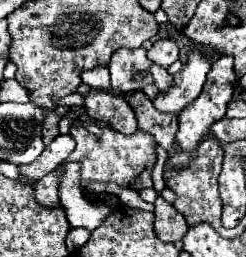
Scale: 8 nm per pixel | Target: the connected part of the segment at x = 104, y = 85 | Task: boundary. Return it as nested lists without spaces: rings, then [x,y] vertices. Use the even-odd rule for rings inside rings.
[[[96,67],[96,69],[90,69],[90,71],[84,71],[82,73],[82,81],[88,85],[88,87],[94,87],[94,89],[104,89],[104,91],[110,91],[110,93],[114,93],[112,89],[110,89],[110,81],[108,81],[108,69],[106,67]]]

